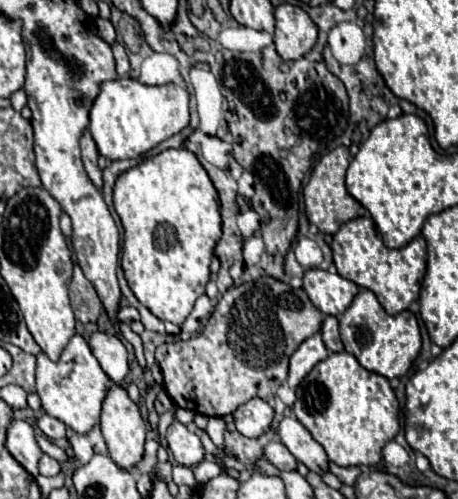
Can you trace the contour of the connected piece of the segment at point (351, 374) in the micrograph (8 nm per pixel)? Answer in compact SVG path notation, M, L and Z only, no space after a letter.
M340 351L330 353L328 359L314 365L314 369L296 387L296 403L292 405L296 419L310 431L310 435L324 447L328 459L340 467L370 467L382 459L382 447L392 441L400 429L398 401L386 377L366 371L354 355Z

